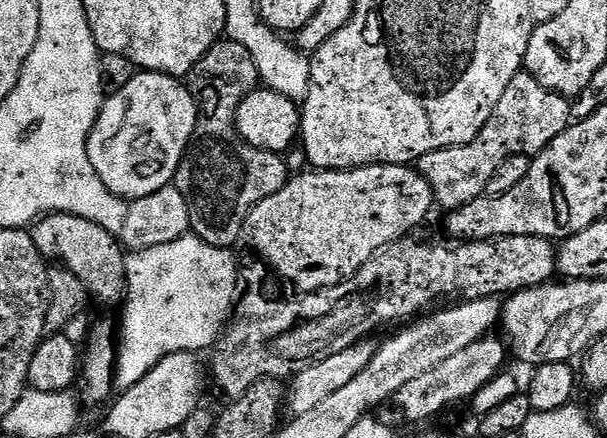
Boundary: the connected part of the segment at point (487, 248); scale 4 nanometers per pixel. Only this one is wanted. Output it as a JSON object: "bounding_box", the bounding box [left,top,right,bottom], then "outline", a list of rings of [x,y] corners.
{"bounding_box":[211,237,558,401],"outline":[[[503,237],[484,239],[478,243],[461,241],[456,245],[450,245],[448,242],[445,242],[446,244],[409,242],[398,241],[389,244],[384,251],[378,251],[373,259],[367,261],[367,265],[363,265],[353,276],[344,279],[342,283],[336,283],[334,287],[315,291],[311,295],[293,297],[290,303],[283,304],[278,311],[273,311],[262,319],[253,319],[250,323],[237,323],[233,328],[230,326],[218,338],[211,351],[214,385],[226,395],[226,400],[232,401],[243,397],[243,393],[247,393],[251,385],[264,379],[292,380],[294,375],[303,373],[303,369],[319,361],[327,361],[327,357],[335,357],[335,353],[343,353],[343,349],[373,337],[369,335],[375,334],[380,327],[389,327],[392,323],[404,324],[420,316],[426,309],[442,301],[452,300],[449,299],[452,295],[457,301],[501,299],[532,287],[542,287],[557,275],[558,248],[552,239]]]}

